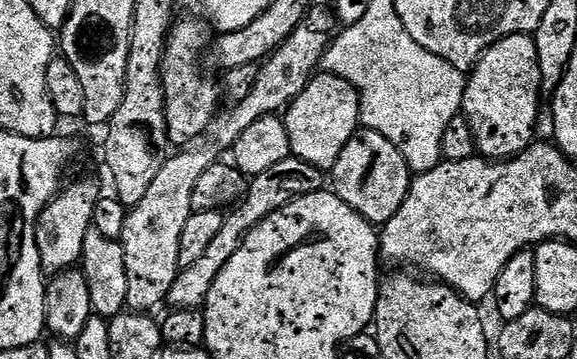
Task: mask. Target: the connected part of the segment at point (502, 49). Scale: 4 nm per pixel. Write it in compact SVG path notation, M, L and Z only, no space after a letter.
M521 32L504 37L480 57L462 92L461 115L472 126L474 147L487 160L508 160L535 143L538 99L543 99L540 62L533 35Z

